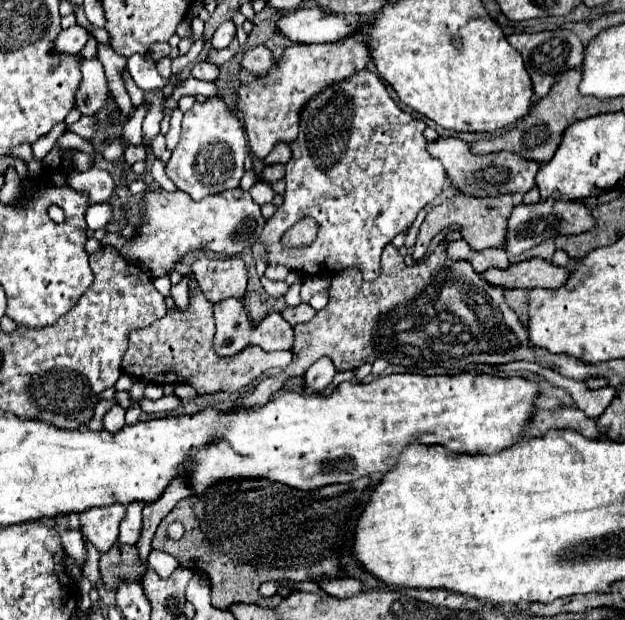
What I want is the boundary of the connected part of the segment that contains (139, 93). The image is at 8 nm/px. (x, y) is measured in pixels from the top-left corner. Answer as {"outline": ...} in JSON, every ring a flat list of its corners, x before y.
{"outline":[[128,71,123,73,123,80,133,106,140,106,144,102,144,91,136,86]]}

